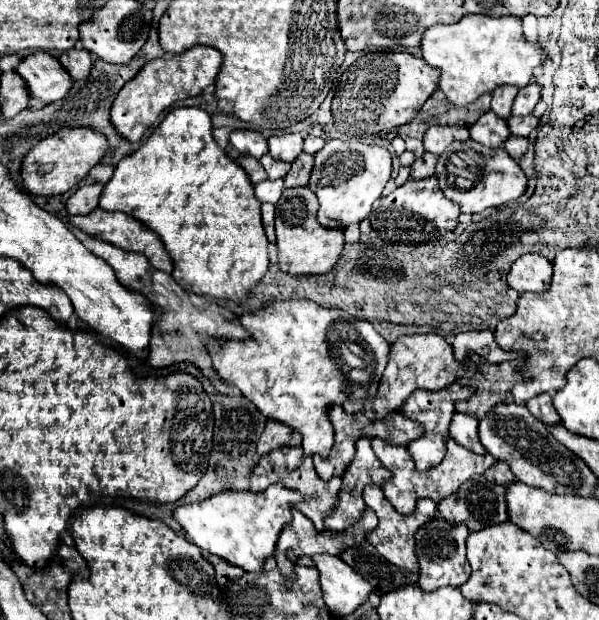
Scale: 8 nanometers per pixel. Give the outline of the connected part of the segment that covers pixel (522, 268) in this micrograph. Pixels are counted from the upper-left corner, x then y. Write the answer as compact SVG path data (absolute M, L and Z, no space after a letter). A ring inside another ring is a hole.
M523 254L513 262L507 284L517 292L543 292L551 284L551 262L541 254Z

